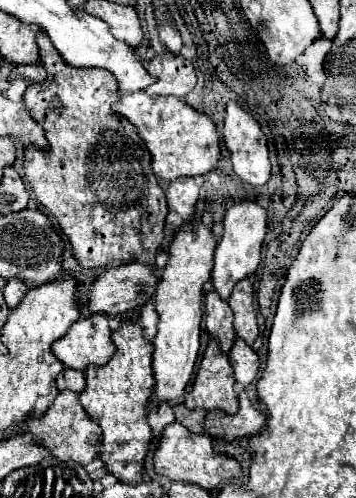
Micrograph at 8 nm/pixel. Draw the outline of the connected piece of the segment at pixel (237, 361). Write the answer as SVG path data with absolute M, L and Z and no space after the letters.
M235 339L233 349L229 351L229 361L231 361L233 373L235 373L235 381L239 385L247 387L249 383L253 383L257 379L259 357L243 339Z

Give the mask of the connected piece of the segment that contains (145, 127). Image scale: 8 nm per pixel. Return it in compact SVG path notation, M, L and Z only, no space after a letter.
M145 91L123 95L113 105L113 113L133 123L151 153L151 169L161 179L175 181L179 177L205 175L223 157L215 123L177 97L151 97Z

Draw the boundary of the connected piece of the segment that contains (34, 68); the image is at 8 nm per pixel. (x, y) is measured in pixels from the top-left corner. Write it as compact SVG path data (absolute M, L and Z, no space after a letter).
M19 65L13 69L11 79L25 79L29 83L43 83L45 81L45 69L41 65Z

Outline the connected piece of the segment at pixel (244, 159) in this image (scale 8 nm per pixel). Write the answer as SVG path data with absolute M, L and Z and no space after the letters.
M229 101L227 105L227 115L225 115L225 125L223 125L223 141L225 147L231 153L233 161L233 171L249 185L261 187L269 181L271 177L271 163L269 163L269 151L267 151L267 139L259 127L259 123L253 119L253 115L245 109L241 109L235 101Z

